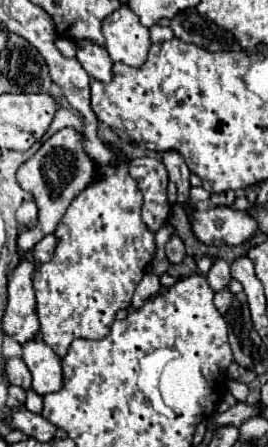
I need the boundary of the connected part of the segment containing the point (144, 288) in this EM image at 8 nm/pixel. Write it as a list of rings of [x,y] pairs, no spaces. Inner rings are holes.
[[[146,272],[144,278],[142,278],[142,282],[138,284],[138,288],[136,288],[136,292],[134,292],[132,306],[134,306],[134,308],[140,308],[140,306],[142,306],[150,296],[154,296],[158,290],[160,290],[160,280],[158,280],[158,276]]]

